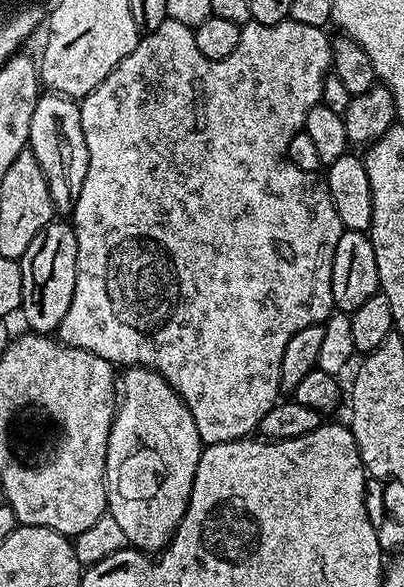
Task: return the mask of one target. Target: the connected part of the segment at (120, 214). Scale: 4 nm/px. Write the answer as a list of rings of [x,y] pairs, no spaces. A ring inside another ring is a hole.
[[[290,18],[276,24],[252,22],[242,25],[241,42],[237,42],[237,50],[233,50],[233,54],[229,54],[229,58],[210,60],[205,58],[205,54],[201,54],[201,50],[197,50],[195,30],[193,28],[185,26],[176,20],[167,19],[165,22],[161,22],[161,26],[157,26],[157,30],[140,35],[133,54],[125,57],[109,73],[105,78],[105,82],[101,82],[101,86],[97,86],[88,96],[82,97],[79,104],[81,130],[85,134],[85,146],[89,154],[89,170],[85,170],[85,183],[81,186],[81,198],[77,198],[73,213],[73,227],[77,238],[77,278],[73,286],[73,302],[69,302],[69,310],[65,310],[65,318],[58,326],[58,339],[74,348],[89,350],[93,354],[97,354],[97,358],[105,358],[110,364],[151,368],[157,374],[161,374],[165,378],[165,382],[169,382],[169,386],[173,386],[173,390],[185,402],[185,406],[189,408],[189,414],[193,414],[193,422],[197,422],[197,434],[203,440],[204,445],[224,444],[225,442],[241,440],[250,437],[258,429],[261,418],[265,418],[265,414],[269,414],[269,410],[273,410],[273,406],[280,403],[281,357],[285,354],[285,345],[289,343],[289,338],[293,338],[293,334],[297,334],[297,330],[305,330],[305,326],[322,324],[335,308],[333,286],[331,285],[333,282],[333,254],[337,250],[337,242],[343,237],[345,229],[341,218],[337,218],[337,206],[333,206],[333,198],[327,189],[326,179],[319,172],[297,170],[297,166],[293,166],[293,162],[289,162],[287,157],[289,142],[293,138],[293,134],[303,130],[305,114],[309,114],[309,110],[322,101],[323,80],[332,71],[332,37],[330,35],[326,36],[325,33],[326,31],[323,28],[305,26],[301,22]]]

